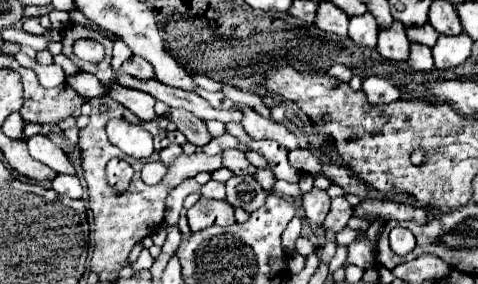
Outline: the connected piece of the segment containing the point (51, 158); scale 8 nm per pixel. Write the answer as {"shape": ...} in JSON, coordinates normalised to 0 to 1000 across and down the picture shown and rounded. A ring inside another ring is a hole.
{"shape":[[[88,472],[59,486],[59,528],[71,563],[113,592],[117,606],[146,606],[146,592],[151,592],[138,542],[105,486],[96,486]]]}

